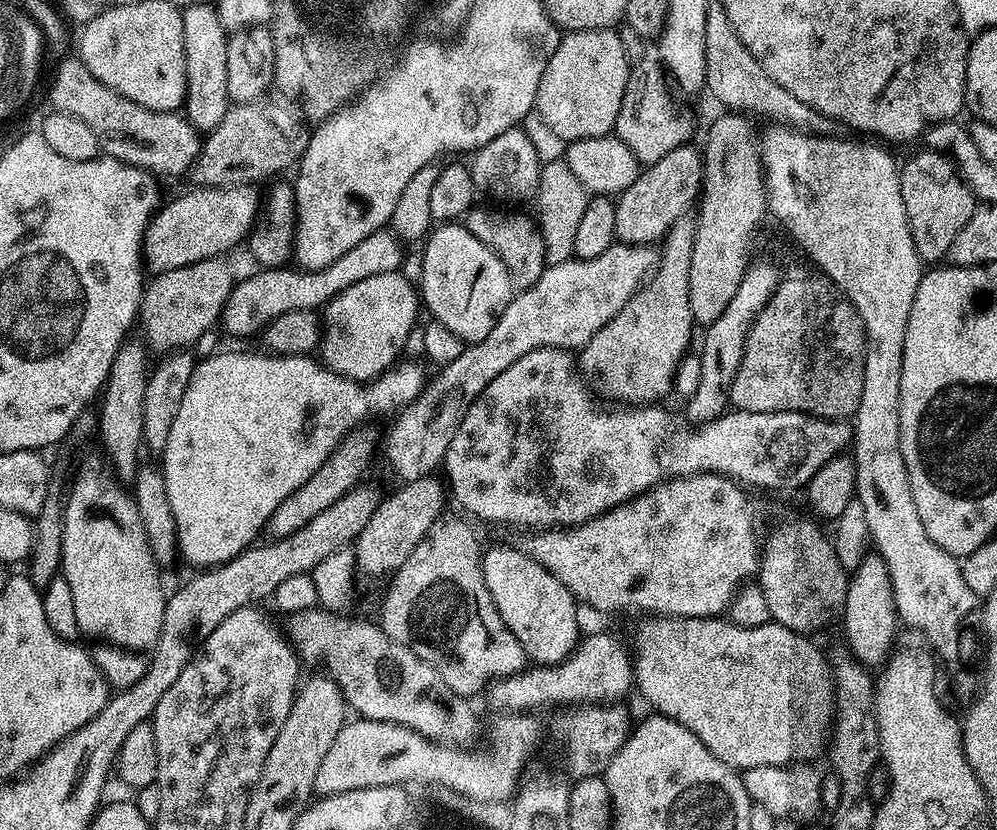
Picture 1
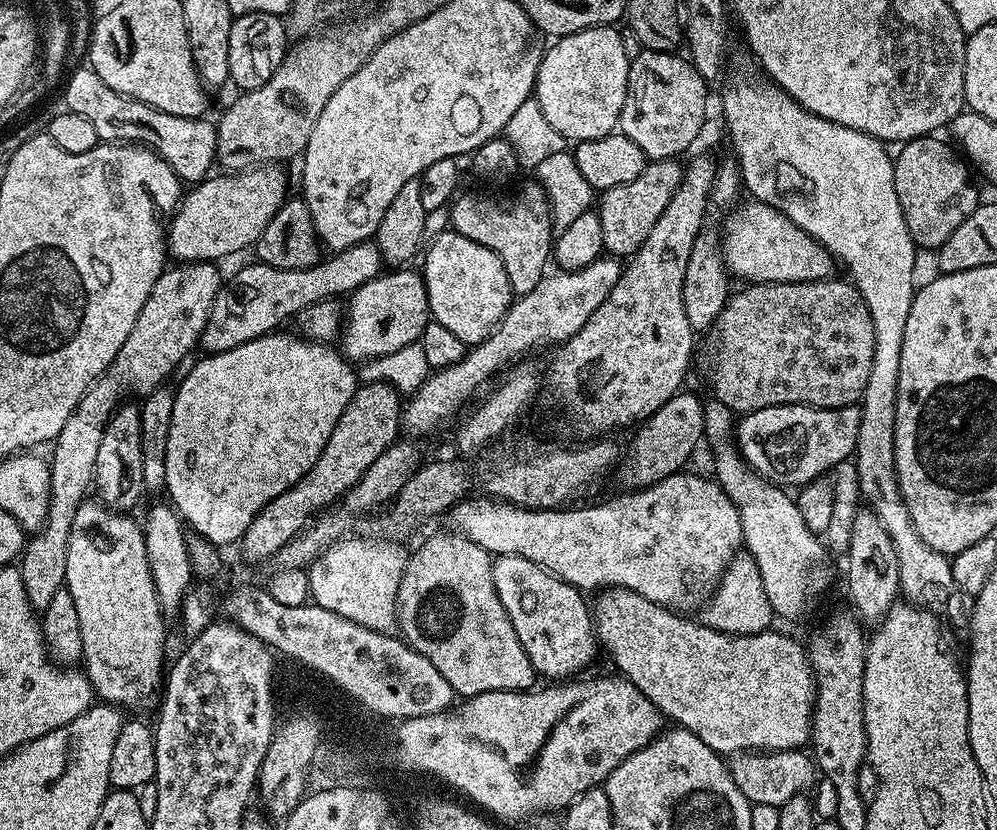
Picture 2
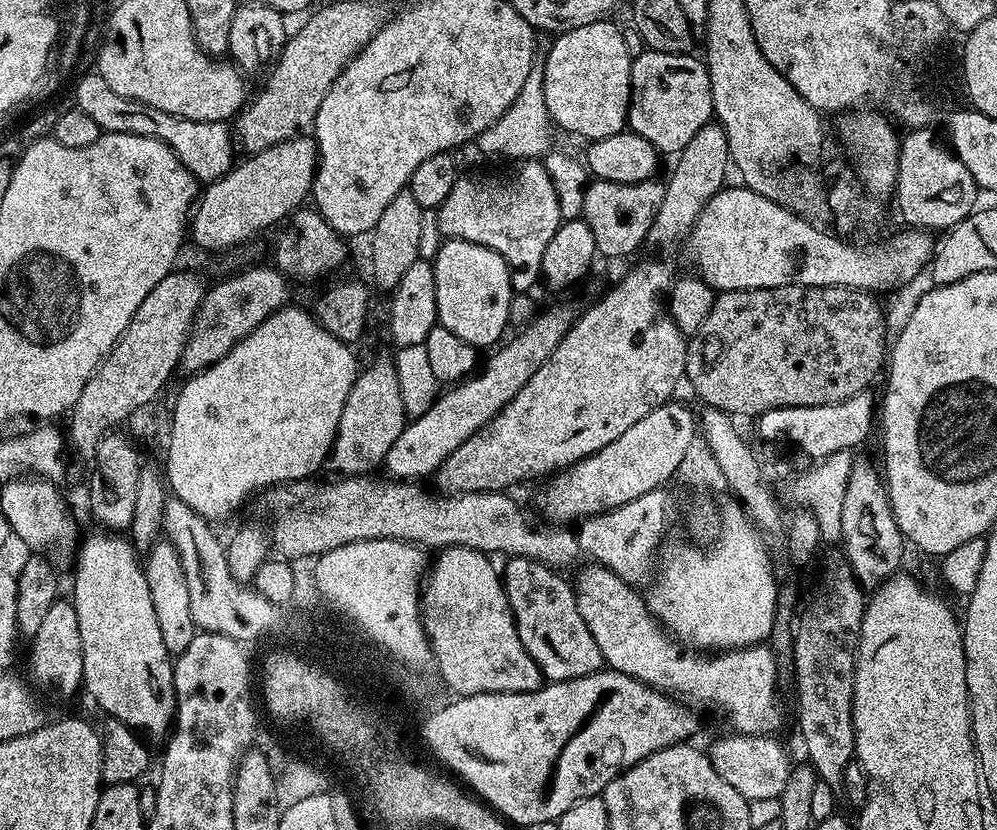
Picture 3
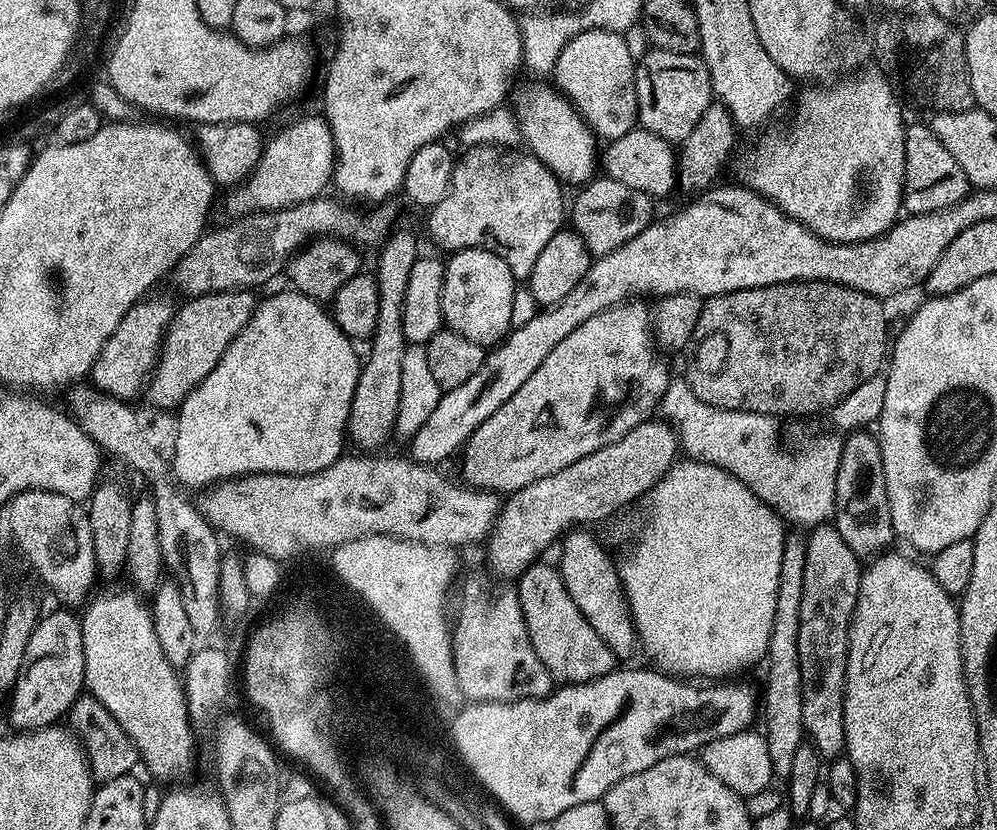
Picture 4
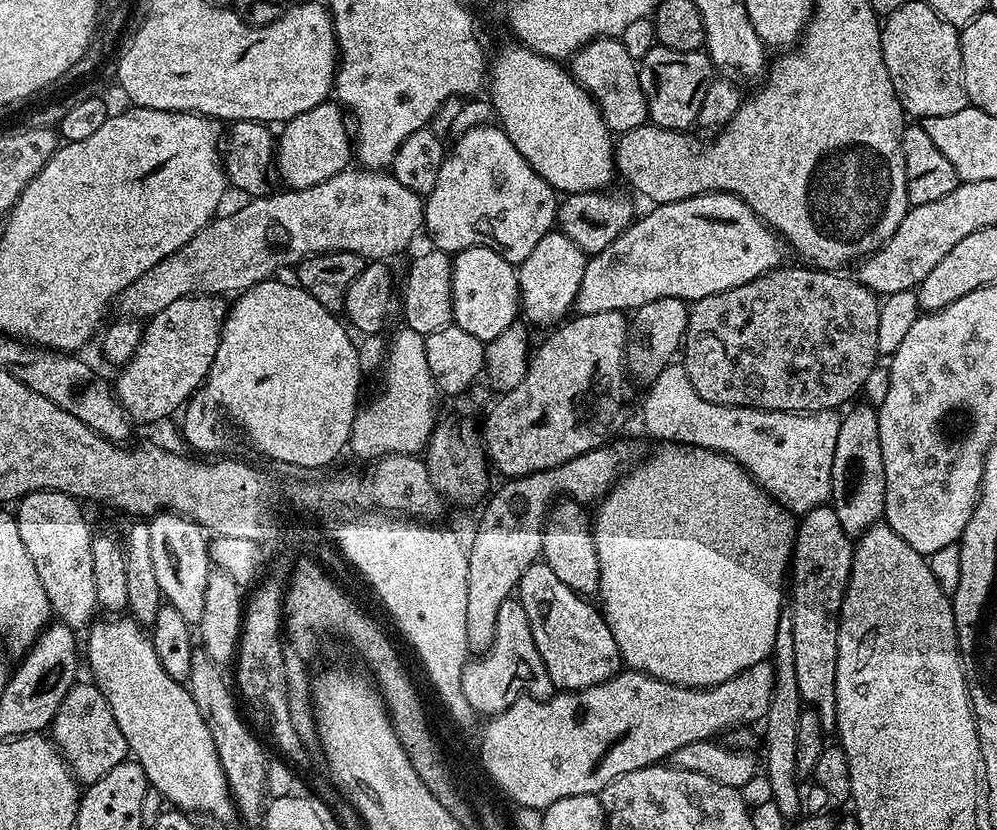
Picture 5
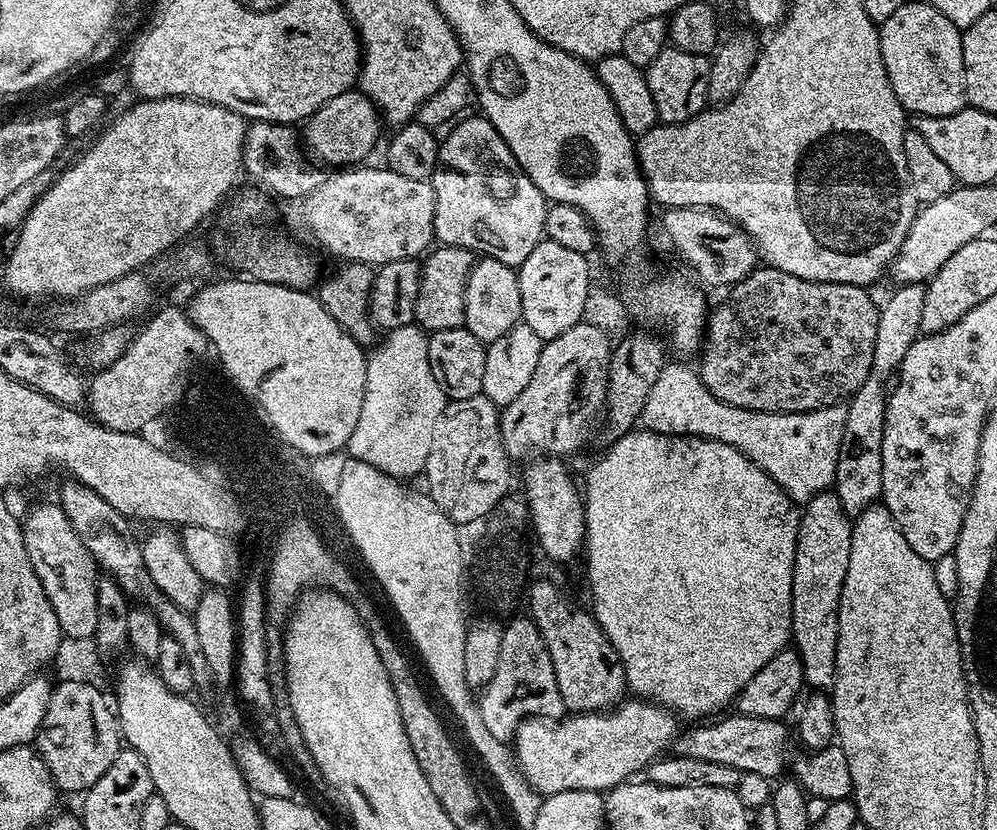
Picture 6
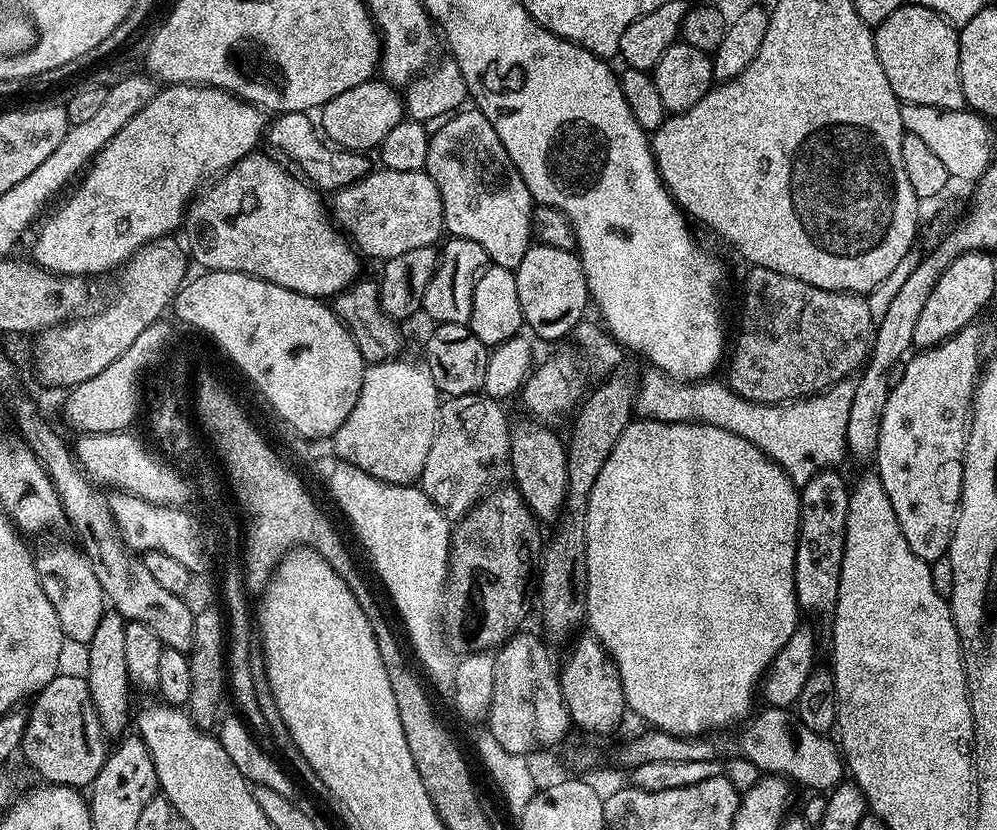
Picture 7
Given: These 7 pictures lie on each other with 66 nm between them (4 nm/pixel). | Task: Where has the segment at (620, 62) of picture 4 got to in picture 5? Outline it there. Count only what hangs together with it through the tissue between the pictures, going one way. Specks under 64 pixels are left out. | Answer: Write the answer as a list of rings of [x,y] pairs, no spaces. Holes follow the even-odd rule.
[[[623,39],[590,41],[585,48],[580,48],[572,55],[570,71],[572,77],[592,95],[606,126],[614,134],[623,134],[649,123],[646,94],[642,94],[638,62],[626,50]]]

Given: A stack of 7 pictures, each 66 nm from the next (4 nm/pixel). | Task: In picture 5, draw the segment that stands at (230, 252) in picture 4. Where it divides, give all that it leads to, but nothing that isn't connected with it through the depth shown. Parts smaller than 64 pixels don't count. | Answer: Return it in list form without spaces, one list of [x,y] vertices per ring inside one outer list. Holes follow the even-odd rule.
[[[352,166],[345,171],[334,174],[334,178],[326,178],[326,182],[318,182],[318,186],[283,191],[273,191],[271,194],[249,199],[247,201],[249,204],[242,205],[237,212],[232,212],[229,216],[224,216],[225,214],[217,215],[212,223],[207,224],[198,234],[194,234],[194,238],[190,238],[190,242],[186,242],[186,246],[182,246],[174,254],[162,258],[162,262],[158,262],[158,266],[152,266],[146,274],[142,274],[142,278],[138,278],[130,286],[126,286],[126,290],[120,293],[118,297],[118,305],[120,304],[119,315],[124,318],[131,318],[137,322],[144,322],[158,314],[160,310],[165,309],[166,306],[170,305],[170,302],[175,302],[181,297],[193,297],[197,294],[223,297],[225,295],[224,292],[239,294],[245,292],[248,288],[253,288],[255,284],[260,284],[264,280],[273,279],[277,275],[276,268],[290,267],[289,269],[291,269],[293,266],[299,265],[301,260],[322,252],[353,252],[361,256],[366,262],[384,262],[389,259],[387,256],[398,255],[419,232],[421,235],[424,228],[424,200],[422,197],[414,190],[406,190],[406,186],[402,186],[402,182],[398,182],[384,170],[361,170],[359,167]]]

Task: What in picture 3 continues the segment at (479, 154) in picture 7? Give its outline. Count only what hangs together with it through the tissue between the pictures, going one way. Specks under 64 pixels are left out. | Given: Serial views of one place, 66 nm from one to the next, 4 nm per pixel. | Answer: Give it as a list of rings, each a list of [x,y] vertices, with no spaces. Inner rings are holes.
[[[525,160],[505,180],[496,176],[457,175],[454,190],[435,213],[441,237],[486,246],[499,254],[512,270],[512,291],[528,292],[541,283],[540,267],[546,245],[560,228],[562,217],[554,182],[540,160]]]

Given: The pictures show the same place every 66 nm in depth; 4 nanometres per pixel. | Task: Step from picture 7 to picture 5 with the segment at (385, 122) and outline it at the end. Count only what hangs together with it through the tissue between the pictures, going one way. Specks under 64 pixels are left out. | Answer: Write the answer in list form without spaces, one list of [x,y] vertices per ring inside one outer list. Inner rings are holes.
[[[325,102],[287,121],[274,145],[274,168],[292,190],[318,186],[326,178],[345,171],[354,160],[354,136],[346,112],[339,103]]]

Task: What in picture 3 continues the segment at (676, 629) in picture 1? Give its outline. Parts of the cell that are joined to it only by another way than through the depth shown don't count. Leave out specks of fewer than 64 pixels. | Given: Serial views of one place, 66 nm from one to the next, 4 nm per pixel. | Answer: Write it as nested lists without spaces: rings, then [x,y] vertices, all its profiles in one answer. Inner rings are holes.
[[[589,563],[574,579],[574,591],[578,614],[586,622],[586,630],[594,634],[598,650],[602,650],[605,665],[611,671],[621,672],[638,682],[648,684],[659,692],[664,692],[688,705],[693,710],[700,708],[720,708],[724,720],[733,733],[742,736],[770,736],[779,733],[780,700],[776,697],[776,663],[778,657],[771,647],[752,644],[749,648],[729,648],[709,654],[704,650],[685,650],[680,641],[657,620],[648,608],[643,595],[635,587],[627,584],[614,570],[603,568],[601,564]]]

